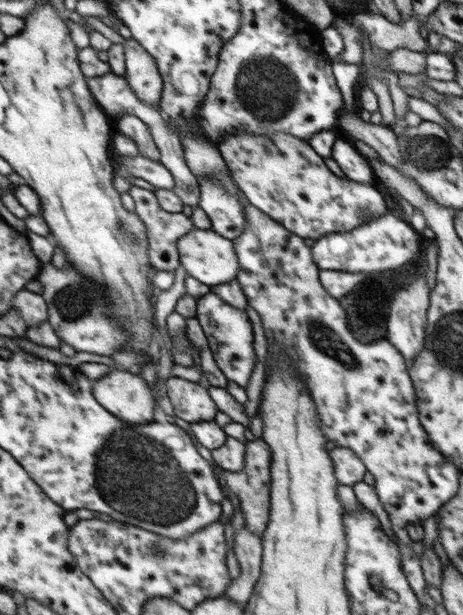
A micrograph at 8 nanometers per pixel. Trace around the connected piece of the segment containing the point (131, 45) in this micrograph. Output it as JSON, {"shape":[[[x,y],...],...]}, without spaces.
{"shape":[[[133,39],[124,42],[125,74],[128,87],[138,99],[160,111],[163,78],[154,58]]]}

